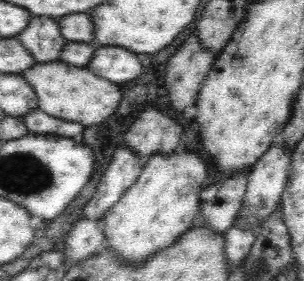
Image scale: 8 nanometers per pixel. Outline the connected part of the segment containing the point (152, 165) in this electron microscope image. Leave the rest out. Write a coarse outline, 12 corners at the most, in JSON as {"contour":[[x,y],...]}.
{"contour":[[187,147],[145,158],[105,212],[106,247],[139,263],[193,225],[209,175]]}

